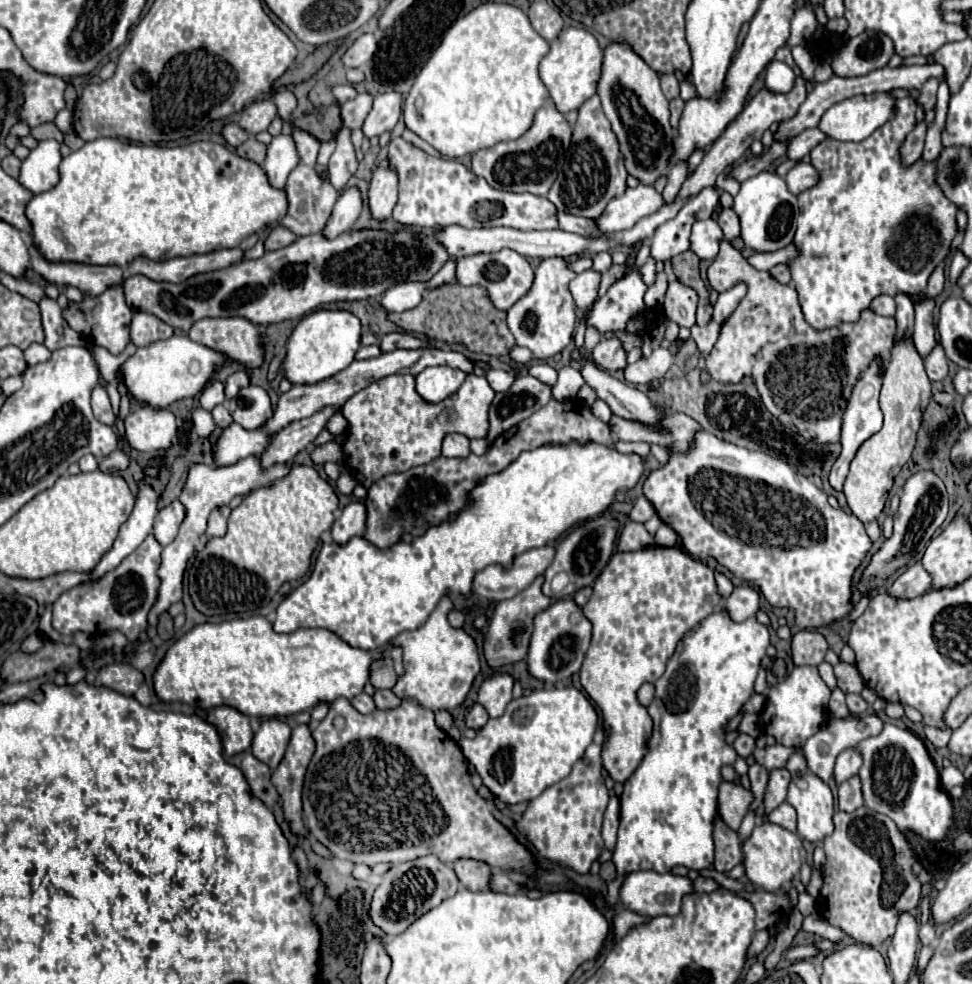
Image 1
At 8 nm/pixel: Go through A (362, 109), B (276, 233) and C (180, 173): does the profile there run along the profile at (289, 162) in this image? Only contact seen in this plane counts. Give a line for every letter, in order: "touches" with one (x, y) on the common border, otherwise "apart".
A: apart
B: apart
C: touches (269, 180)

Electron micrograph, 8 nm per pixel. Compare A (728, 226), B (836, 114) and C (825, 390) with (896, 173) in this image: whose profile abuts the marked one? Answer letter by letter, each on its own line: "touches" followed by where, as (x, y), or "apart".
A: apart
B: touches (870, 133)
C: touches (828, 327)

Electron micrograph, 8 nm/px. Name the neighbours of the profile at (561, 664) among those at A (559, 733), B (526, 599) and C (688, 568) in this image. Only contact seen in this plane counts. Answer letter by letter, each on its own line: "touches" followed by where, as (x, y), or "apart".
A: touches (556, 684)
B: touches (533, 628)
C: touches (590, 639)

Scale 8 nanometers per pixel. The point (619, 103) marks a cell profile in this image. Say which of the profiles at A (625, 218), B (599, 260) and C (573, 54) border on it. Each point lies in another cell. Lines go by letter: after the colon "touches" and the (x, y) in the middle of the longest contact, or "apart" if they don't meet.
A: touches (647, 185)
B: apart
C: touches (600, 71)

